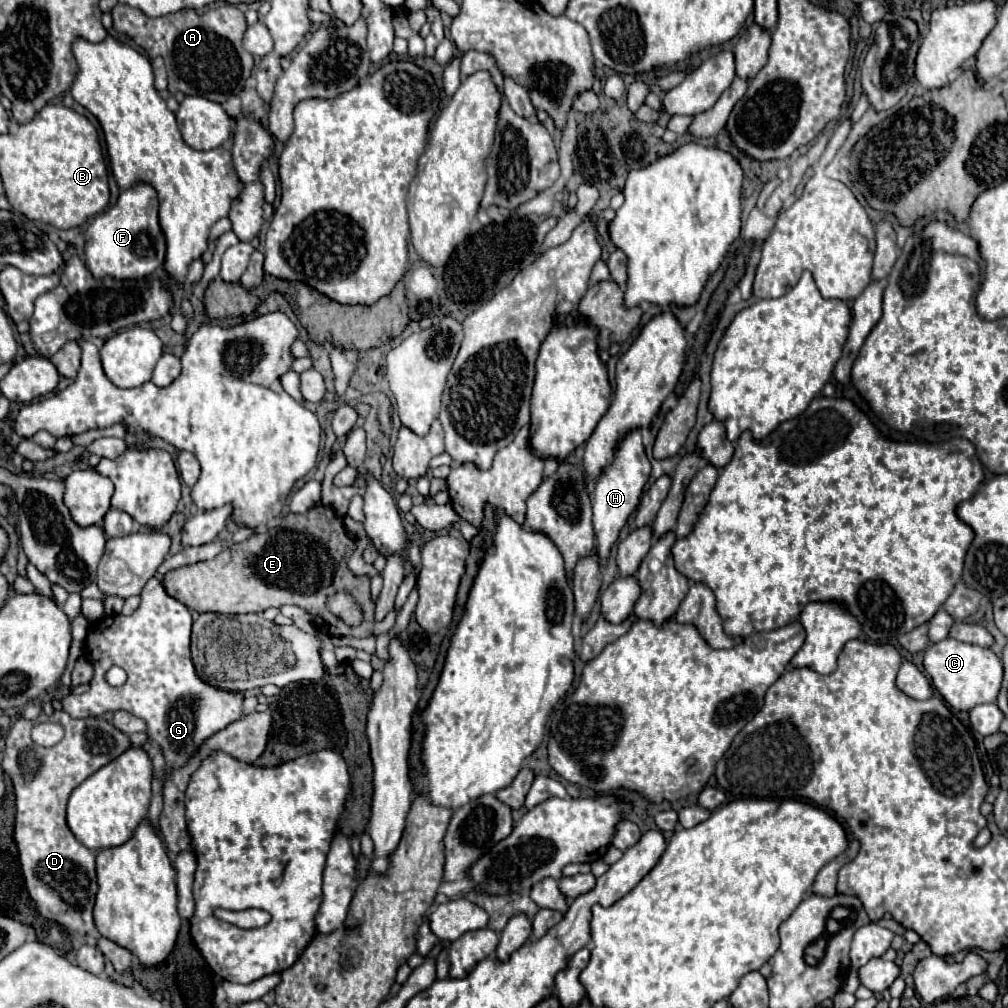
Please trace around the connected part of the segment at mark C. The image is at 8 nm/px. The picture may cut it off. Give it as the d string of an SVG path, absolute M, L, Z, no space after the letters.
M947 637L925 649L923 665L933 681L933 687L953 709L971 711L975 705L997 701L997 693L1003 679L1003 663L991 649L983 649L979 645L969 645Z

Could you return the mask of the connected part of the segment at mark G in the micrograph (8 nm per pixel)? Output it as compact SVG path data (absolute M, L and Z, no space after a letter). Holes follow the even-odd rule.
M159 577L147 581L139 597L141 603L133 615L103 617L95 627L89 627L89 661L95 667L91 689L81 695L71 693L63 699L63 709L75 719L99 717L119 709L145 719L147 735L163 749L169 765L167 771L173 771L197 753L211 733L217 733L241 717L243 695L215 689L197 677L189 653L191 611L167 595ZM113 665L127 673L127 681L121 687L111 687L105 681L105 673Z

